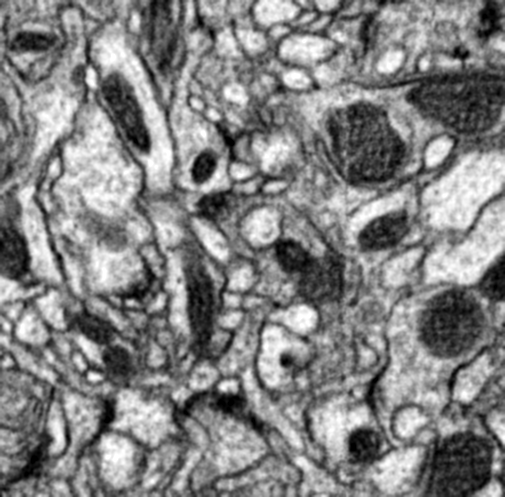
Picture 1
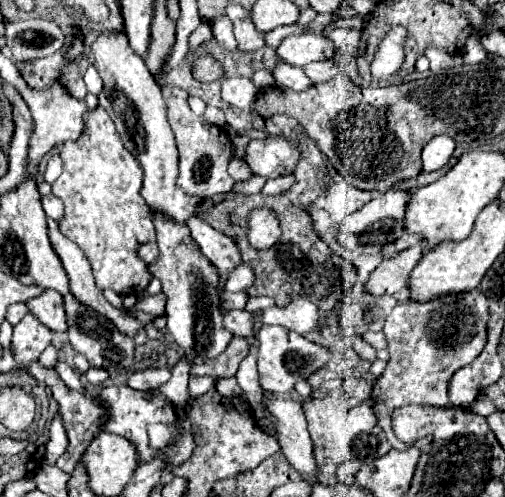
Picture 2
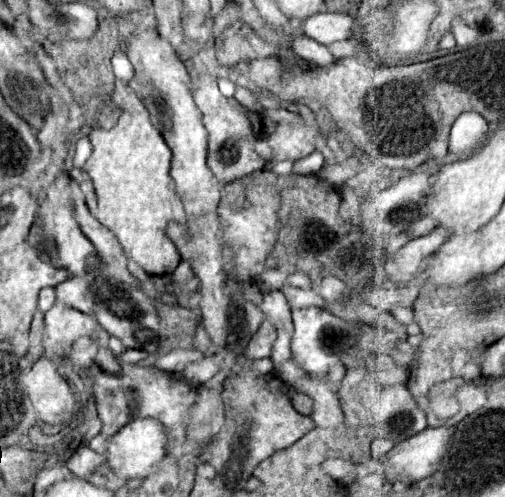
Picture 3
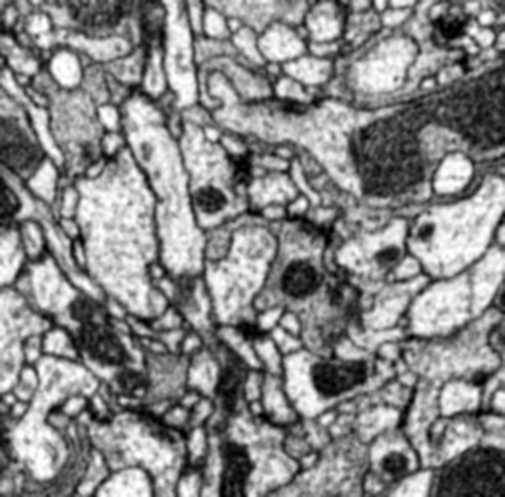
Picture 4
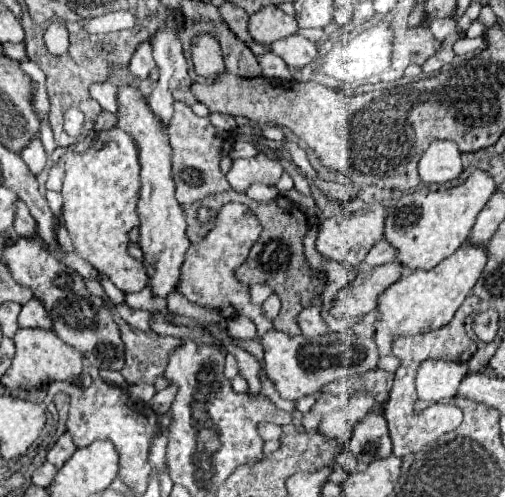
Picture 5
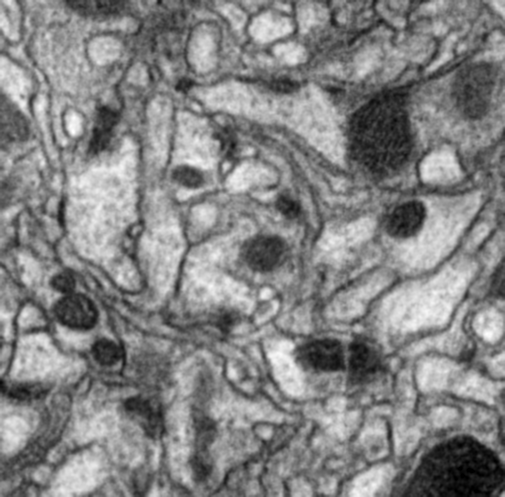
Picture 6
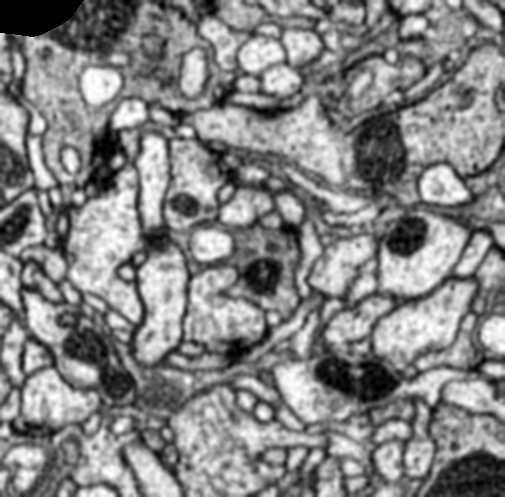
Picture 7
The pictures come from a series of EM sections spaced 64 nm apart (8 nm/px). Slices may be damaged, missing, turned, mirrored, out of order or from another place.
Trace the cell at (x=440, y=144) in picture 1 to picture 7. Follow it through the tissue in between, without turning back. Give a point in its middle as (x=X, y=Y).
(x=439, y=186)

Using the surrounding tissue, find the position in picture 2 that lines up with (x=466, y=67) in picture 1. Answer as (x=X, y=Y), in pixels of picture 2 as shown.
(x=466, y=67)

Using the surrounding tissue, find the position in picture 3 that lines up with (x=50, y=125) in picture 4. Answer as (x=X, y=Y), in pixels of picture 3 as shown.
(x=66, y=77)

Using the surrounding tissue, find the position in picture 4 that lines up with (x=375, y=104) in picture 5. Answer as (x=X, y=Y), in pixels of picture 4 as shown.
(x=387, y=122)

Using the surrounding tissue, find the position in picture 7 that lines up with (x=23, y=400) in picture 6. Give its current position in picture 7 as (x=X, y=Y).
(x=36, y=437)

